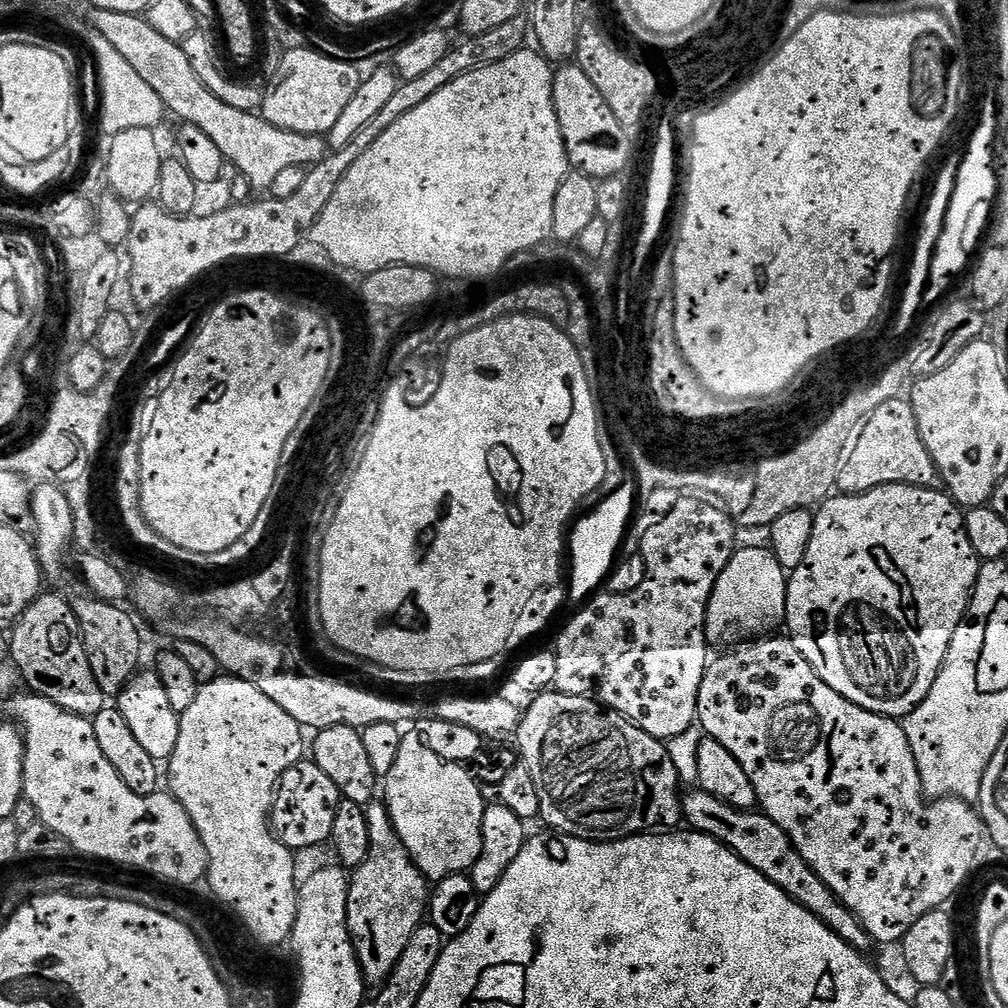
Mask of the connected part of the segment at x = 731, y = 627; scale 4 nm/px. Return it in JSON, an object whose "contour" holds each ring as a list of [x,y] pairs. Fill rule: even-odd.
{"contour":[[[737,547],[726,570],[722,570],[712,597],[708,599],[704,632],[708,636],[709,645],[716,646],[730,639],[732,632],[760,634],[763,628],[772,628],[776,623],[781,623],[784,620],[787,593],[788,576],[778,558],[774,558],[771,548]]]}

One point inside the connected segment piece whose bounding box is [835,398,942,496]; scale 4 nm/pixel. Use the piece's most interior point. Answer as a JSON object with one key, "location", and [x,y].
{"location":[891,451]}

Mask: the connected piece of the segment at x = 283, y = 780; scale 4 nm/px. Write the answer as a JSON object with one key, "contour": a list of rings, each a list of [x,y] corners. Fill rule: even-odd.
{"contour":[[[311,758],[302,759],[280,776],[270,817],[272,833],[293,850],[316,848],[319,844],[327,845],[332,838],[334,818],[338,814],[341,799],[338,786],[330,782],[329,776],[318,770]]]}

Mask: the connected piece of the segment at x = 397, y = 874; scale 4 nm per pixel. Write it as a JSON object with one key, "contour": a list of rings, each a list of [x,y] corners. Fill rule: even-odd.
{"contour":[[[383,802],[364,808],[370,826],[370,850],[366,862],[351,873],[348,882],[348,933],[354,954],[369,985],[380,986],[391,976],[406,942],[425,923],[430,908],[430,884],[410,858]]]}

